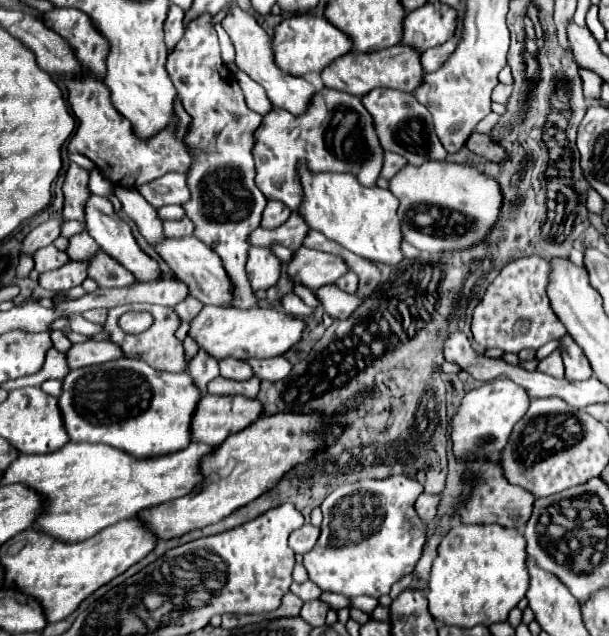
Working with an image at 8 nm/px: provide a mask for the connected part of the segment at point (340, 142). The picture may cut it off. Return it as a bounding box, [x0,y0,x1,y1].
[254,89,382,211]

